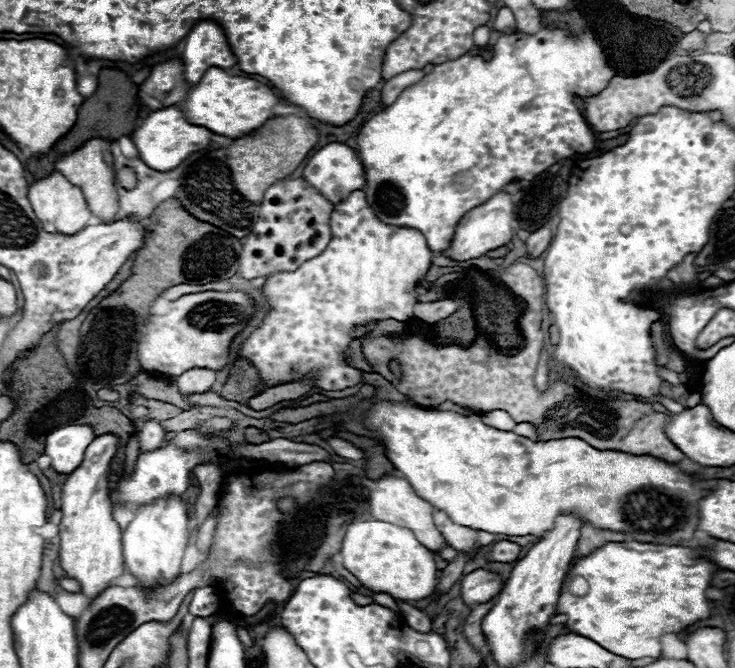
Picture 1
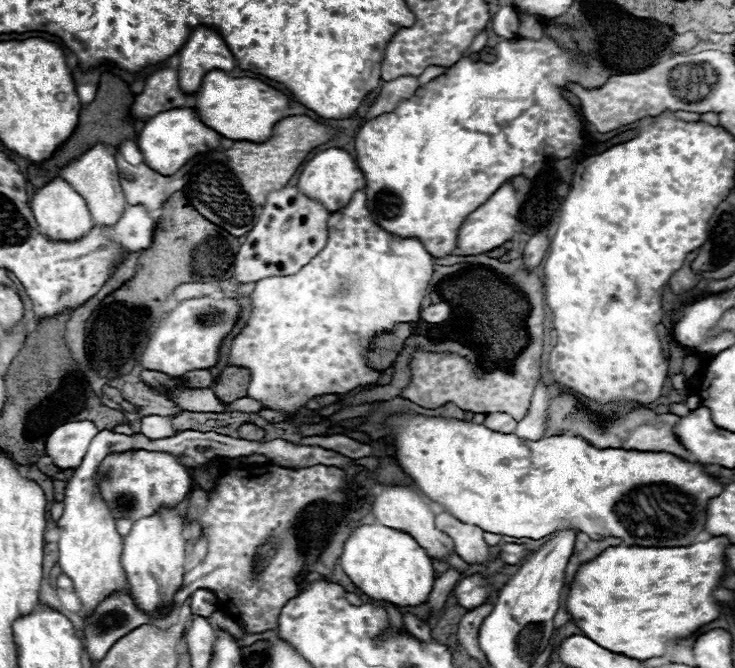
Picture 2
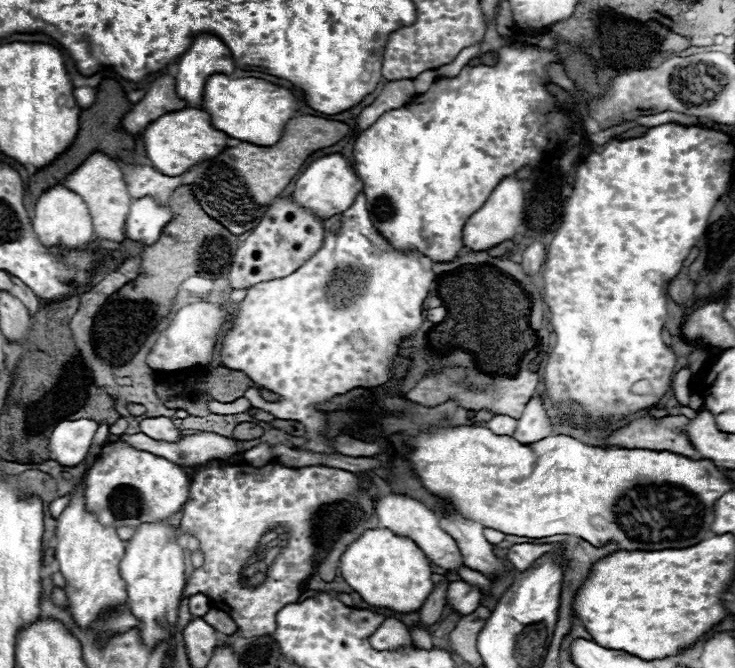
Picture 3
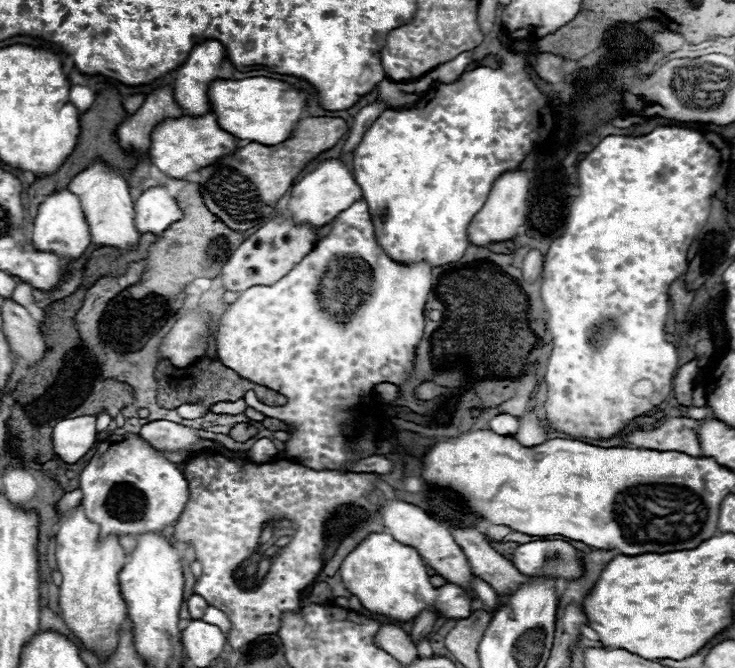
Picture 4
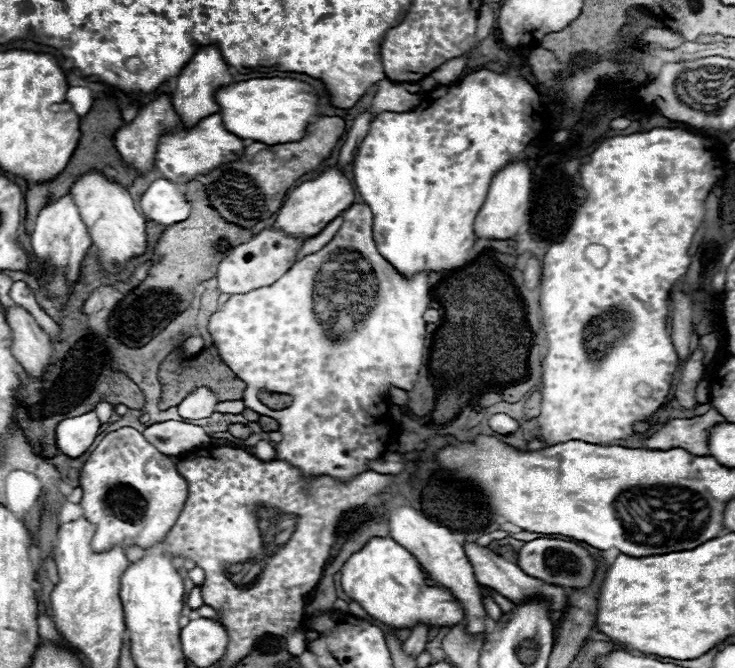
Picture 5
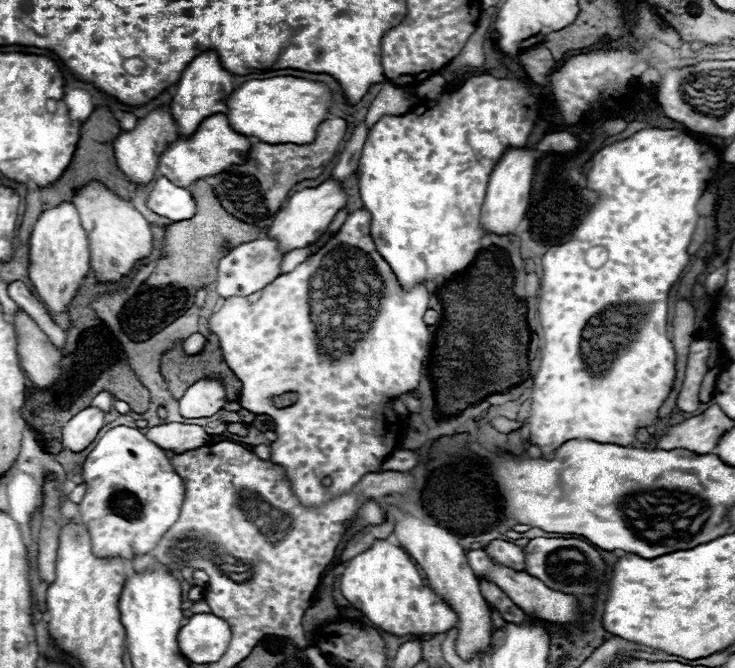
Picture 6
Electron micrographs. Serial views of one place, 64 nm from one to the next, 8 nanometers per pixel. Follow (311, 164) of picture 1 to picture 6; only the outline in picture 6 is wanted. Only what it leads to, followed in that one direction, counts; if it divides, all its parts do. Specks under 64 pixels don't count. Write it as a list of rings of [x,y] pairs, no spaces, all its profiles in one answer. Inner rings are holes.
[[[328,178],[314,188],[304,188],[300,192],[292,194],[286,200],[284,208],[278,210],[278,214],[274,216],[274,222],[268,230],[268,236],[276,238],[284,252],[290,252],[294,248],[304,248],[304,246],[312,244],[314,240],[318,240],[326,232],[332,218],[336,216],[338,210],[342,210],[346,206],[346,202],[348,202],[348,194],[334,178]]]

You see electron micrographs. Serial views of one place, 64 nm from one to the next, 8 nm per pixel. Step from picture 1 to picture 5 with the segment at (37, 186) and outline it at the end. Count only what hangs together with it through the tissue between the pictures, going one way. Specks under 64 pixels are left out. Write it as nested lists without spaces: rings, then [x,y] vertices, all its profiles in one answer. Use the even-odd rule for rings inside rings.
[[[66,194],[58,200],[46,204],[36,218],[36,226],[34,226],[30,238],[32,238],[34,256],[50,258],[50,264],[54,268],[52,276],[42,280],[42,286],[46,286],[52,292],[52,296],[64,298],[64,294],[70,292],[70,284],[80,276],[82,260],[84,260],[88,248],[92,246],[90,234],[88,234],[82,218],[80,218],[80,212],[78,212],[74,198],[70,194]]]

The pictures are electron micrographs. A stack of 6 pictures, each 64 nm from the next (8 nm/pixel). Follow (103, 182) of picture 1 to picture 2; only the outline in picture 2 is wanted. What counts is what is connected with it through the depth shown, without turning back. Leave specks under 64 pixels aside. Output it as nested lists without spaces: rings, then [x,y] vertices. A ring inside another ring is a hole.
[[[94,144],[90,150],[80,154],[72,162],[68,162],[60,170],[60,176],[86,200],[86,206],[96,226],[114,226],[122,218],[126,210],[126,202],[124,202],[124,192],[120,186],[120,172],[106,144]]]

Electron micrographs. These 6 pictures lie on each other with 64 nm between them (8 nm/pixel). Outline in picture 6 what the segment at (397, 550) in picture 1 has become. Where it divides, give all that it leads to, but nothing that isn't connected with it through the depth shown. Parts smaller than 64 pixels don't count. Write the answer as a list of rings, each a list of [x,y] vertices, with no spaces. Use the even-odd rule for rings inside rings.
[[[376,540],[368,550],[356,554],[346,564],[340,576],[340,590],[344,598],[376,628],[396,636],[440,634],[458,624],[458,614],[428,586],[424,586],[420,570],[410,554],[388,540]]]

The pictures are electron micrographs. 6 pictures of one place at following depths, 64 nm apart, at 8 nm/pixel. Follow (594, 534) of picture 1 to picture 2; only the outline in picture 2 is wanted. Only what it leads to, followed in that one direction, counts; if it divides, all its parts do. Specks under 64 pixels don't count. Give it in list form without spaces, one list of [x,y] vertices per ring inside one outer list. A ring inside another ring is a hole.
[[[578,532],[574,552],[572,552],[572,558],[568,560],[568,568],[566,568],[566,586],[574,580],[574,574],[580,564],[588,562],[588,558],[596,558],[596,554],[600,554],[600,550],[606,550],[608,546],[618,546],[618,544],[622,544],[622,540],[614,538],[614,536],[608,536],[602,540],[592,540],[588,534]]]

